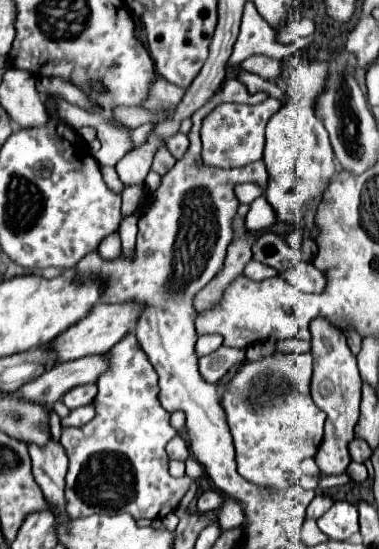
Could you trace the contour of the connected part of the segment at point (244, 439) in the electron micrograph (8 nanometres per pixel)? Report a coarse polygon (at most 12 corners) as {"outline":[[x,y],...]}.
{"outline":[[311,353],[245,361],[221,391],[239,475],[297,483],[327,419]]}

